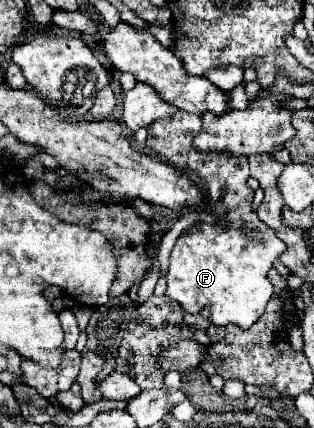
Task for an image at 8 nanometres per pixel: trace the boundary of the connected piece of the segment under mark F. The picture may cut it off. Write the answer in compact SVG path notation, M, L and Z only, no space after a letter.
M177 111L169 119L157 119L151 125L147 145L159 159L175 165L183 171L197 173L207 183L209 201L215 203L221 217L219 223L227 225L195 225L193 231L185 231L169 258L167 271L167 297L177 301L187 313L197 315L203 307L209 307L209 321L215 325L235 323L239 327L251 327L265 311L271 299L271 283L267 279L273 261L285 251L285 243L275 237L275 231L267 227L251 209L253 189L247 185L249 163L243 155L231 153L201 153L193 147L193 137L199 129L199 115Z

